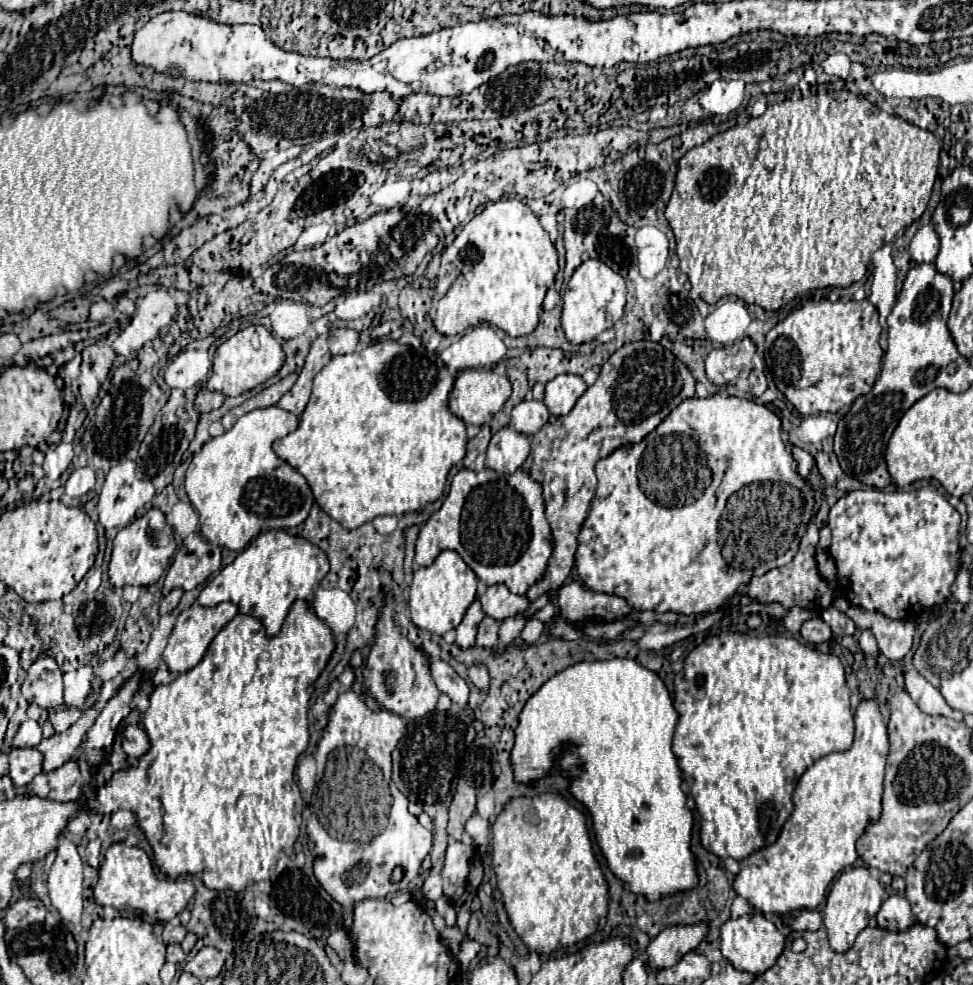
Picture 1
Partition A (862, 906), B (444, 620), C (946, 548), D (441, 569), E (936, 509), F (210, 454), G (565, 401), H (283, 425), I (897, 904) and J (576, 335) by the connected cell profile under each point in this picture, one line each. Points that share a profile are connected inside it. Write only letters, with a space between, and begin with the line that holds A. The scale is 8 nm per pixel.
A
B D
C E
F H
G
I
J

